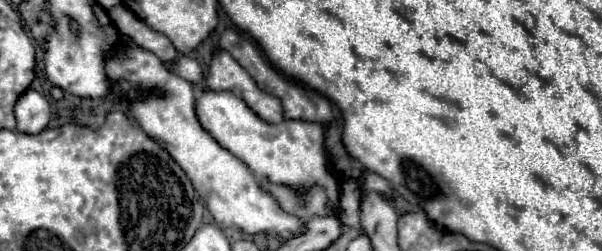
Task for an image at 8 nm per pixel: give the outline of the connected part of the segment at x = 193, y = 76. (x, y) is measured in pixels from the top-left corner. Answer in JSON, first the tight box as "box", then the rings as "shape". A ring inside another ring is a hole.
{"box":[170,59,202,83],"shape":[[[176,59],[174,63],[170,63],[170,71],[192,83],[198,83],[202,79],[202,67],[194,59]]]}

